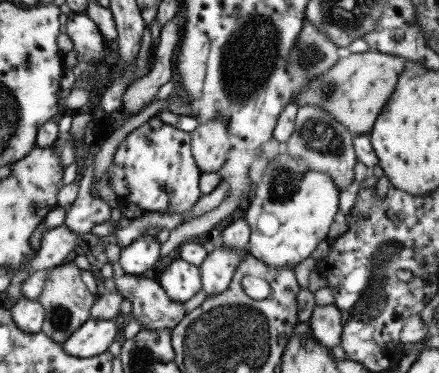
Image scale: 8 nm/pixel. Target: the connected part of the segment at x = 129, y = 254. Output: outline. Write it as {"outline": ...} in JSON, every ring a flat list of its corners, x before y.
{"outline":[[155,233,142,234,128,246,119,249,119,265,122,271,130,275,140,275,152,268,159,260,160,239]]}

